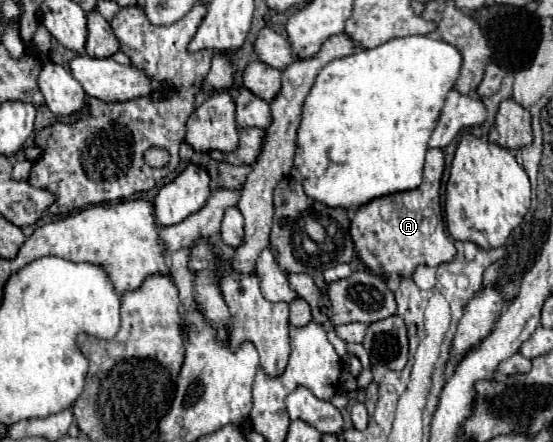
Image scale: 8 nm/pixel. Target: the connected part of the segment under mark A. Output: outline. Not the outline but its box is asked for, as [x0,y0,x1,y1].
[350,149,456,277]

